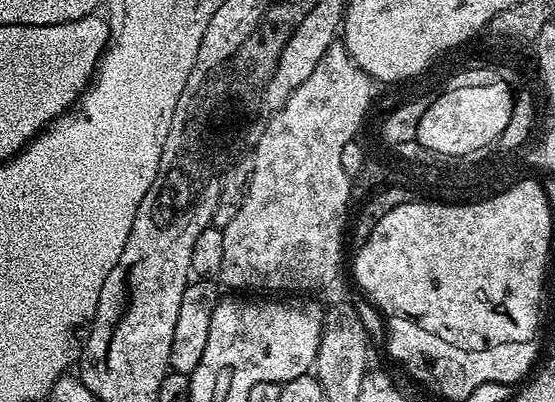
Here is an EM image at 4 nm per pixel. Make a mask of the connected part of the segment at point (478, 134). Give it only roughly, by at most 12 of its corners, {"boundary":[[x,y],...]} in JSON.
{"boundary":[[503,86],[462,89],[426,112],[420,140],[469,152],[515,119]]}

